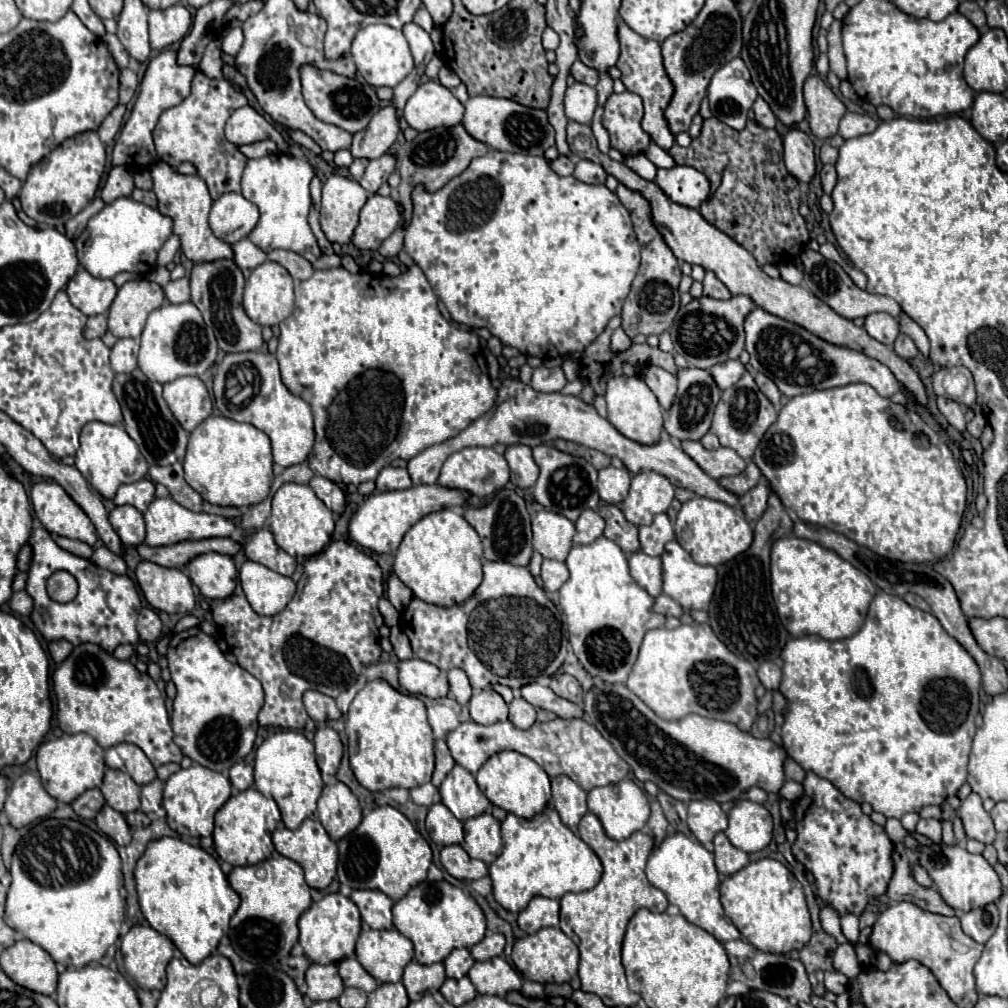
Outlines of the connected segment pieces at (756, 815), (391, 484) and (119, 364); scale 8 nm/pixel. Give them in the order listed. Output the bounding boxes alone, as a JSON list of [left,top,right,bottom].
[[724,800,772,852],[376,466,412,492],[110,338,138,372]]

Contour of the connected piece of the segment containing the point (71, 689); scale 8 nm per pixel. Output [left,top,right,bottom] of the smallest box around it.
[52,644,184,768]

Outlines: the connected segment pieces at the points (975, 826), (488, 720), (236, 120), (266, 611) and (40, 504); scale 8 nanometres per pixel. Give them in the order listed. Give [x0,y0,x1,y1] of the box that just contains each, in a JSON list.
[[958,794,996,844],[470,690,508,724],[226,106,288,152],[240,560,296,616],[30,480,98,546]]

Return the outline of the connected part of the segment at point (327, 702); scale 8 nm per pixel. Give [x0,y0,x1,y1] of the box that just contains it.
[304,692,342,724]

